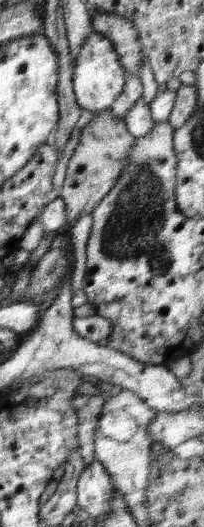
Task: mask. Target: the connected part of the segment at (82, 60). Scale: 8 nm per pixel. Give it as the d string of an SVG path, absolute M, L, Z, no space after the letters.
M90 33L81 46L81 51L78 51L72 75L76 102L87 111L110 109L124 91L126 78L127 70L120 62L120 55L116 52L112 40L99 33Z

